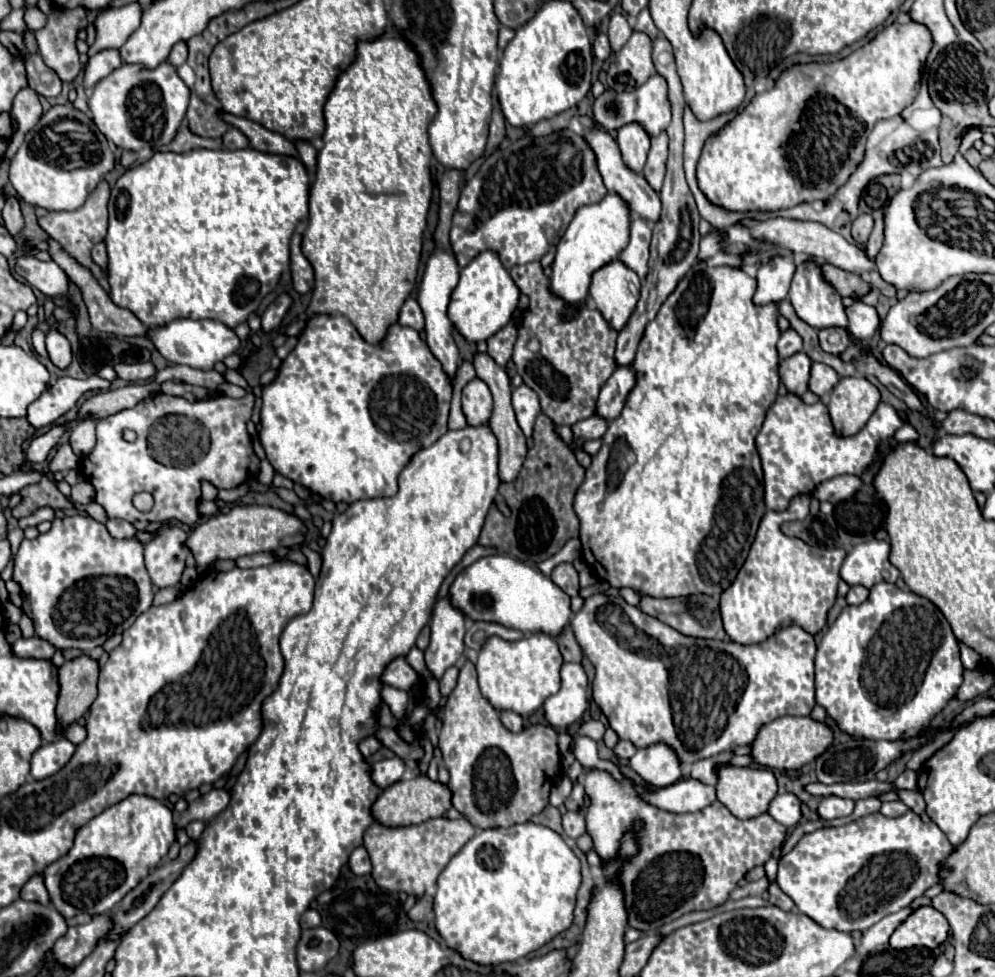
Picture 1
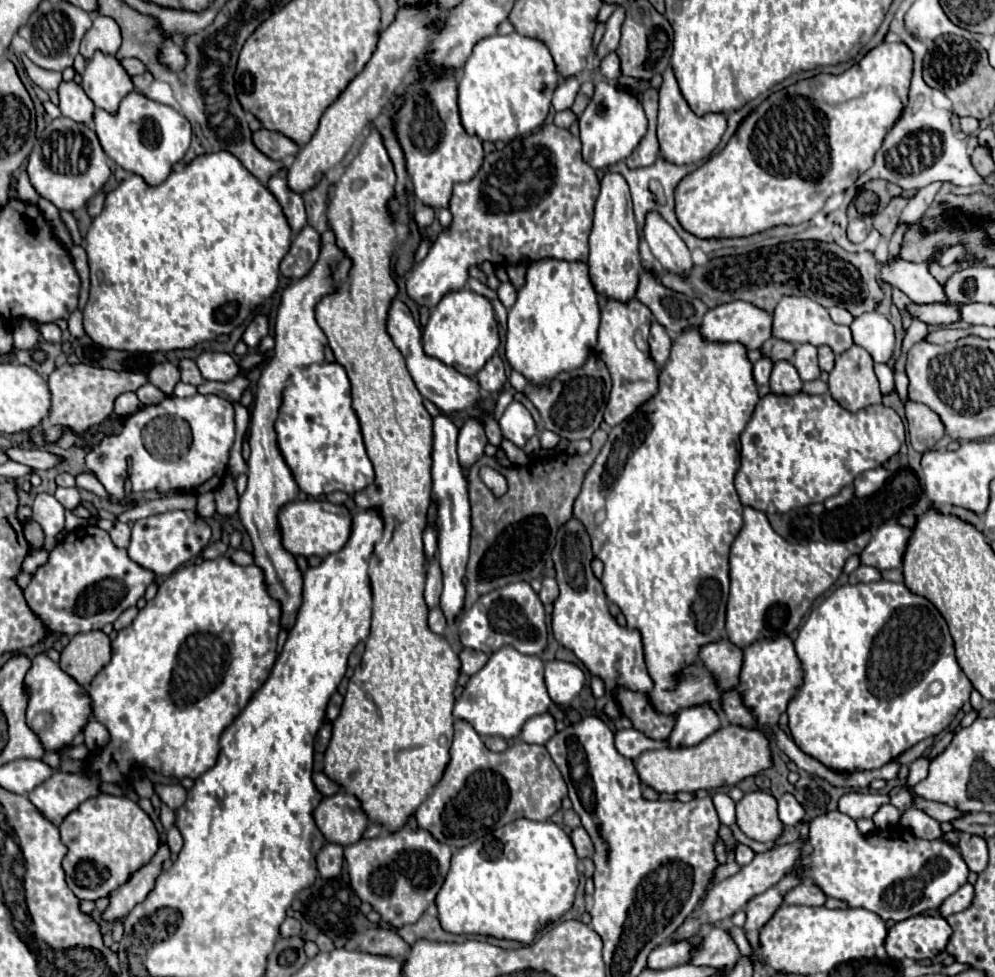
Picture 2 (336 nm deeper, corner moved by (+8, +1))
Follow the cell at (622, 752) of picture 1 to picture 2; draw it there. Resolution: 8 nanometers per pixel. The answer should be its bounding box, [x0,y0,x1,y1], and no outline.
[614,729,666,759]

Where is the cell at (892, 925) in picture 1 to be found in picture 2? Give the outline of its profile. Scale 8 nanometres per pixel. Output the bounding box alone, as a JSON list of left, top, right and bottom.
[940,883,974,917]

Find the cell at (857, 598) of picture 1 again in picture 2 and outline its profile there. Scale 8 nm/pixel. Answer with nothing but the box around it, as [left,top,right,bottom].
[850,565,882,583]

